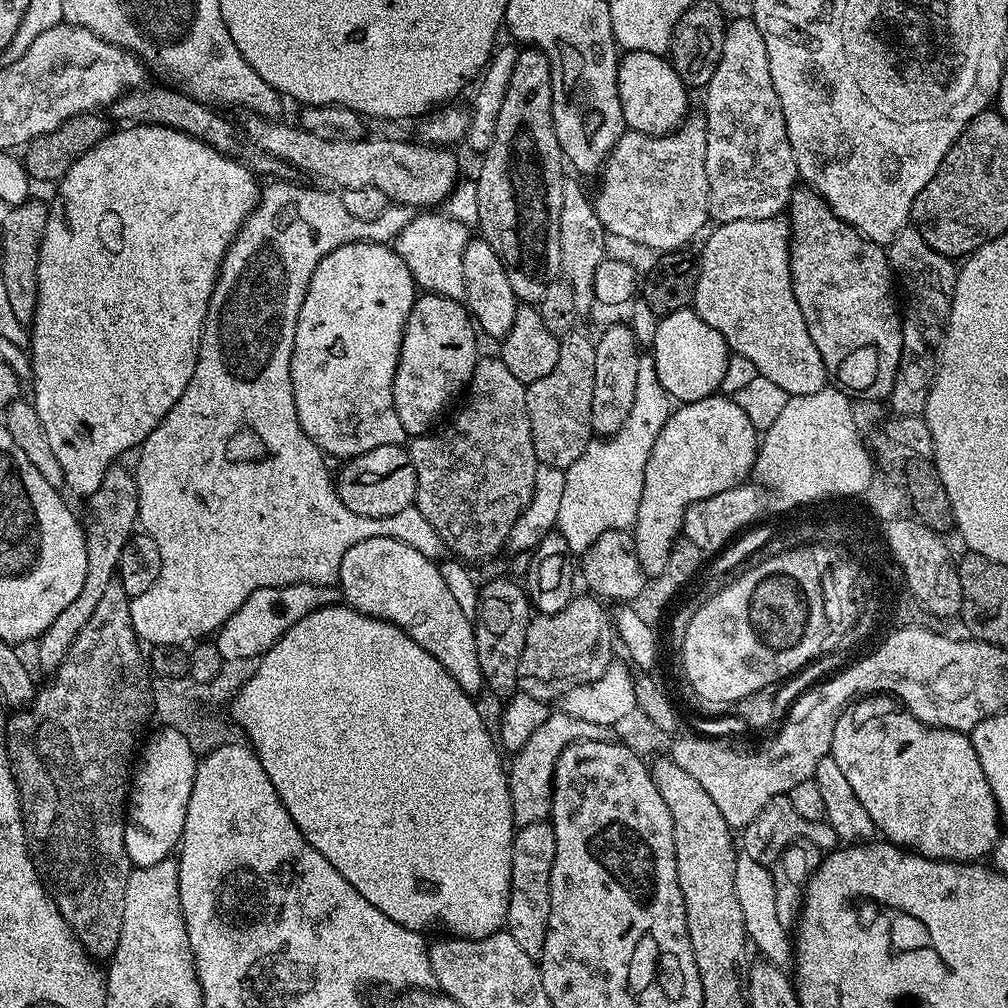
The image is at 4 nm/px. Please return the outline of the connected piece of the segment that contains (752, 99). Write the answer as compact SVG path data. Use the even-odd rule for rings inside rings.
M727 21L726 38L722 42L722 58L714 78L703 89L706 122L706 178L708 179L708 215L716 224L742 222L742 218L770 218L781 215L788 207L793 188L798 184L796 159L786 134L786 118L774 90L774 78L770 78L770 58L766 54L766 42L756 21Z

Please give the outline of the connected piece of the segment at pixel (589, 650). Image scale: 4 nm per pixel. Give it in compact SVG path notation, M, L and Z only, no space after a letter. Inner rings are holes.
M577 595L558 614L533 615L526 630L526 646L522 650L520 671L532 680L548 684L551 680L568 680L572 684L588 684L602 678L614 662L614 624L597 597Z

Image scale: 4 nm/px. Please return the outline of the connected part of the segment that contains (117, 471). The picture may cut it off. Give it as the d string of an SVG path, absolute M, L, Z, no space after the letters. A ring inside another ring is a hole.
M117 462L108 468L102 478L102 483L98 485L98 490L94 490L94 494L87 497L88 520L83 521L84 537L86 538L86 582L82 582L82 591L78 594L78 598L74 598L74 602L70 602L70 606L66 606L66 610L62 610L62 614L58 614L58 618L54 618L54 622L50 622L50 626L41 634L35 645L35 648L37 647L37 662L48 670L55 670L63 662L74 638L78 638L78 630L82 630L82 626L86 626L86 621L94 615L94 609L97 608L98 602L102 602L103 592L110 586L112 580L117 579L116 567L118 558L122 554L122 546L126 546L126 542L137 531L140 515L138 514L136 477L129 469L127 472L122 465L123 463Z

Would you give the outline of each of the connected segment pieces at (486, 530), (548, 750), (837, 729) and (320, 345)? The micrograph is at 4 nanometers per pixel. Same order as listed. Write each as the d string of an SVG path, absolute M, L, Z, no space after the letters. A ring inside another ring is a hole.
M499 355L477 359L463 400L460 413L445 432L415 437L407 450L416 471L414 506L434 526L445 549L469 562L488 560L511 541L514 522L532 501L538 461L526 410L526 386L510 374Z
M562 710L553 711L534 730L534 735L522 750L511 757L512 768L507 769L508 789L512 803L512 823L516 828L530 826L534 822L545 822L552 811L552 775L556 769L558 758L566 746L577 744L580 740L606 740L610 732L607 727L594 722L582 722L582 718L570 718Z
M873 694L857 699L844 709L844 713L840 715L834 726L830 755L834 758L834 762L838 762L842 775L850 781L850 787L853 788L858 802L862 802L866 814L870 814L870 818L874 822L876 832L885 841L899 844L901 848L907 848L918 856L928 856L931 860L955 860L957 862L979 861L981 858L987 857L996 847L996 842L1002 835L1002 829L1000 829L1002 817L996 805L994 794L990 790L990 782L986 782L986 774L982 774L984 764L978 762L978 754L972 745L971 735L955 732L949 728L929 728L927 724L914 718L914 714L910 714L899 700L887 694Z
M361 242L359 244L338 246L338 250L330 250L330 254L326 254L326 258L322 258L322 262L318 262L318 266L310 278L310 286L306 290L302 310L298 310L298 322L294 334L294 350L290 362L290 378L294 386L294 406L298 414L300 429L315 442L321 452L329 457L344 456L343 458L351 458L366 454L378 446L403 445L405 443L406 434L402 430L402 422L398 422L398 410L394 410L394 374L400 357L404 327L417 295L416 283L410 274L410 270L406 270L406 262L402 262L400 255L388 244Z

